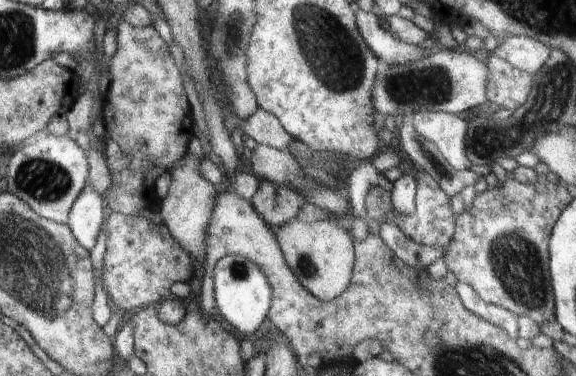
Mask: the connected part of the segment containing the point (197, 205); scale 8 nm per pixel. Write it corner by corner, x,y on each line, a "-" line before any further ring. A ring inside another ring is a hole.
187,153
180,164
171,169
169,191
167,196
160,200
162,202
160,222
167,226
171,236
177,240
177,244
193,256
194,264
197,260
205,260
207,226
211,222
213,206
217,200
214,184
205,180
201,174
201,162
203,162
203,157
191,156

